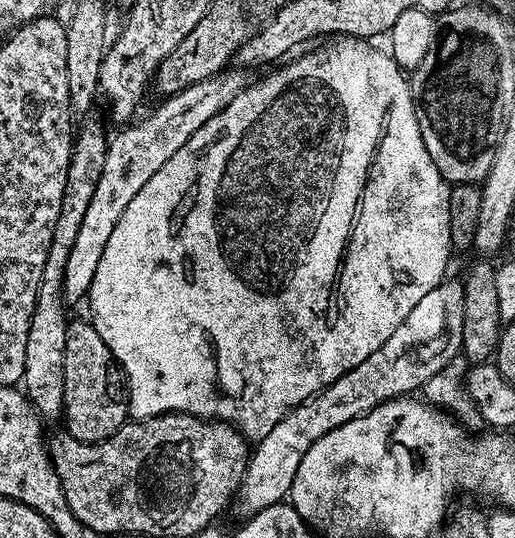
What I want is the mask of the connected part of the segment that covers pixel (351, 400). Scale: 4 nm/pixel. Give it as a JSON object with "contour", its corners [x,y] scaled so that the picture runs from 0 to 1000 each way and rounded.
{"contour":[[[864,520],[854,524],[835,543],[827,543],[827,550],[819,550],[819,558],[812,558],[812,565],[804,565],[804,580],[796,580],[796,587],[788,587],[788,595],[781,595],[781,602],[773,602],[773,610],[765,610],[765,625],[757,625],[757,632],[750,632],[750,639],[742,639],[742,647],[734,647],[734,654],[718,654],[718,662],[711,669],[703,669],[703,677],[695,677],[695,684],[680,684],[680,691],[666,695],[654,710],[596,740],[555,773],[548,773],[548,781],[540,781],[540,788],[532,788],[532,796],[524,796],[524,803],[517,803],[517,810],[503,816],[487,838],[482,868],[470,885],[466,909],[460,911],[454,928],[454,942],[458,941],[460,952],[468,955],[468,965],[480,967],[489,957],[509,952],[509,944],[524,944],[532,937],[553,931],[565,920],[571,885],[579,879],[579,862],[586,862],[586,848],[594,848],[594,840],[602,840],[602,825],[610,825],[610,818],[625,818],[625,810],[633,810],[633,803],[641,803],[680,781],[699,777],[734,751],[814,727],[847,691],[856,691],[858,684],[889,664],[897,651],[899,586],[899,522]]]}

